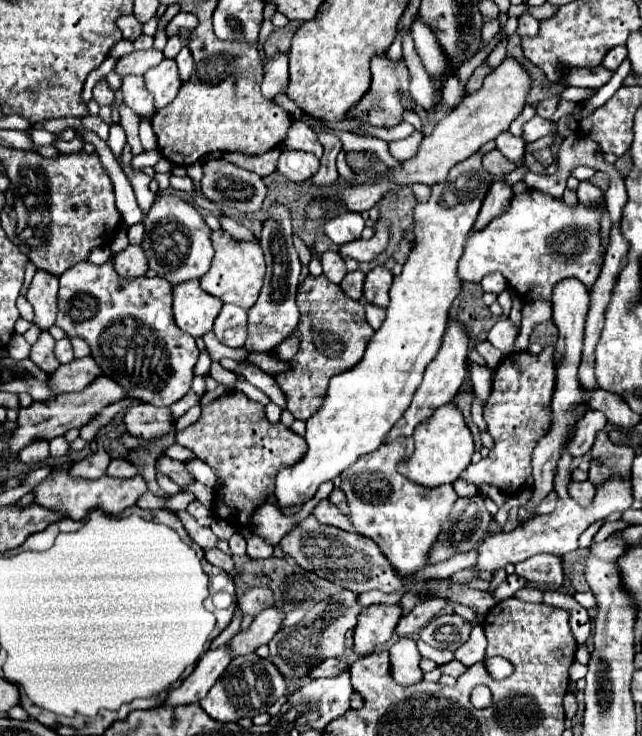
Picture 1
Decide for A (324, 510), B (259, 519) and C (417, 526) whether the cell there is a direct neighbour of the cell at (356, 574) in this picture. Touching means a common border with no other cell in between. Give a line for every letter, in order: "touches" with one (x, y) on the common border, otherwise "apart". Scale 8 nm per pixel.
A: touches (330, 525)
B: touches (293, 526)
C: touches (382, 552)

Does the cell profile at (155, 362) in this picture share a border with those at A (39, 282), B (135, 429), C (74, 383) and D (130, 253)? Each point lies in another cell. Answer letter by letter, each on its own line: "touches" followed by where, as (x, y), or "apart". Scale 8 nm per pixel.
A: touches (57, 301)
B: touches (155, 405)
C: touches (96, 363)
D: touches (122, 275)

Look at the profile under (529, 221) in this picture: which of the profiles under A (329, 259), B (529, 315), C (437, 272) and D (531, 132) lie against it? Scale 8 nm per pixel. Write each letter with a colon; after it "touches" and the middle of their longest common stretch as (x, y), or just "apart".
A: apart
B: touches (537, 299)
C: touches (461, 256)
D: apart

